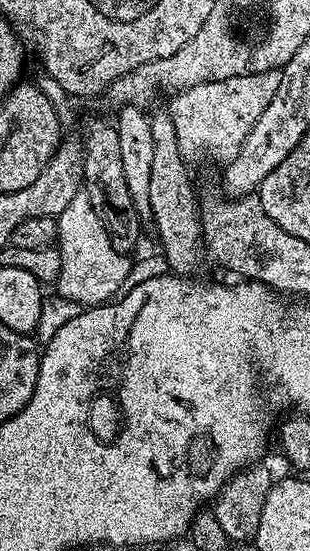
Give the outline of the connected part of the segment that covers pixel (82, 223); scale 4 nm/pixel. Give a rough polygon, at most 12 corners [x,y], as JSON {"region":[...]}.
{"region":[[88,196],[56,216],[58,296],[100,306],[132,264]]}

